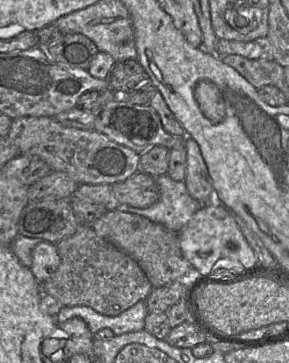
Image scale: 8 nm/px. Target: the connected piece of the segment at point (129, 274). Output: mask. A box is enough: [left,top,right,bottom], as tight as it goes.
[40,226,153,316]

